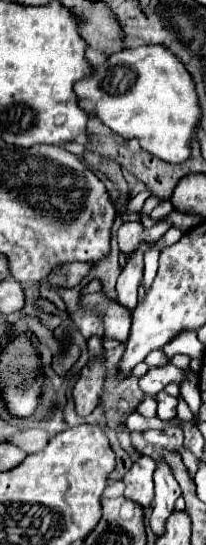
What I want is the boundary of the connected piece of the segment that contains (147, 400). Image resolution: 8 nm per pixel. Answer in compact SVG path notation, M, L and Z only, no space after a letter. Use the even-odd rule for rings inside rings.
M144 397L144 401L138 405L138 409L136 409L142 417L146 417L146 419L154 419L156 417L156 399L154 397Z

